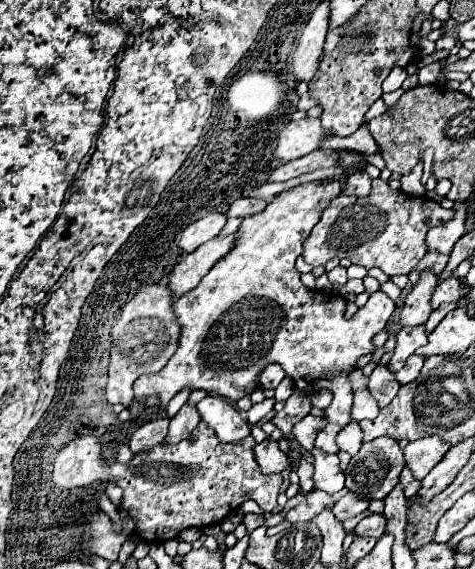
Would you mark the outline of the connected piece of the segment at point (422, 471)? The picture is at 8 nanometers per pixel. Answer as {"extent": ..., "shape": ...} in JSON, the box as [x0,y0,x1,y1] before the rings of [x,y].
{"extent":[404,436,450,480],"shape":[[[438,436],[414,440],[404,448],[406,466],[412,470],[412,476],[416,480],[422,480],[422,476],[426,476],[434,468],[434,464],[438,464],[438,460],[442,460],[442,456],[448,452],[448,448],[450,448],[450,444],[442,442]]]}

